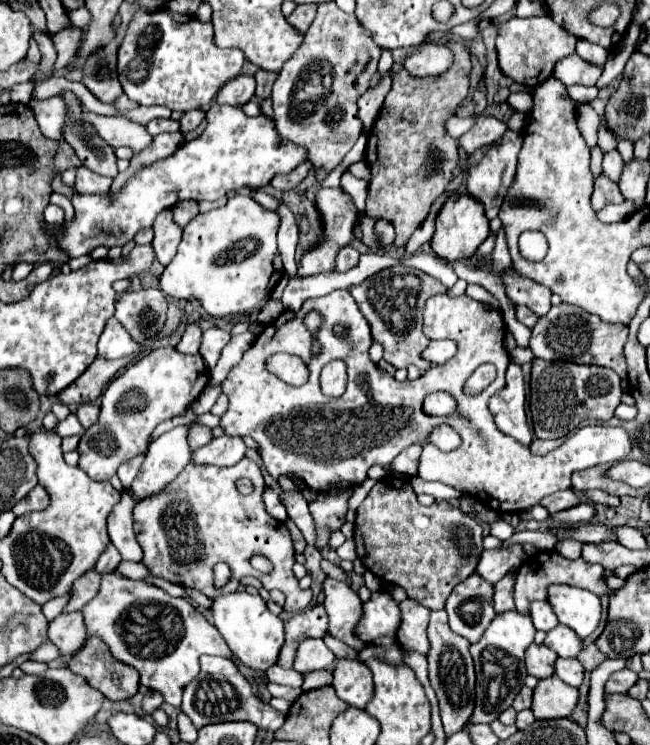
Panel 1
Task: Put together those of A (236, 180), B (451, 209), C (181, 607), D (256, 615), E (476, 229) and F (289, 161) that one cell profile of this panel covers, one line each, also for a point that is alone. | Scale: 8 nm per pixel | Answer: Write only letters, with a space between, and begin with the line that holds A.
A F
B E
C
D

